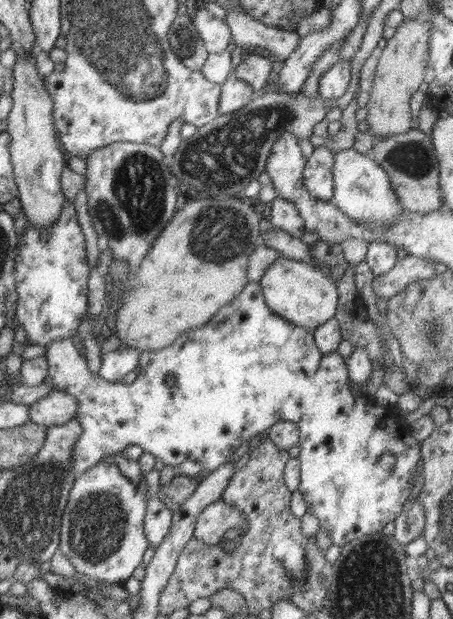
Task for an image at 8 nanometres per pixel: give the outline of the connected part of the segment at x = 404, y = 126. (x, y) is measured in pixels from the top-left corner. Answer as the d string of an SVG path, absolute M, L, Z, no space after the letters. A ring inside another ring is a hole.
M426 17L418 18L418 20L404 20L400 26L396 27L396 34L386 42L384 50L378 52L378 66L375 72L374 84L370 90L370 100L365 106L368 108L368 115L365 118L370 126L371 133L376 135L376 139L383 139L391 134L404 134L408 132L412 126L412 114L410 109L410 100L419 86L425 82L424 73L429 62L428 42L430 34L428 34L428 20Z

